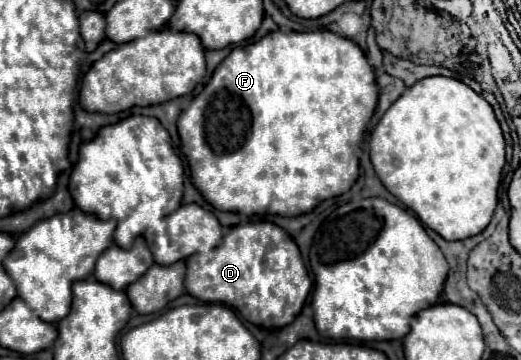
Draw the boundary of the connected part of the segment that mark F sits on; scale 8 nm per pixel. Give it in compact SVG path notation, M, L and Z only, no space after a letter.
M273 31L247 47L235 47L219 63L203 91L181 113L177 129L193 183L215 209L295 217L351 189L359 175L355 147L361 143L375 107L375 71L357 43L331 31Z

